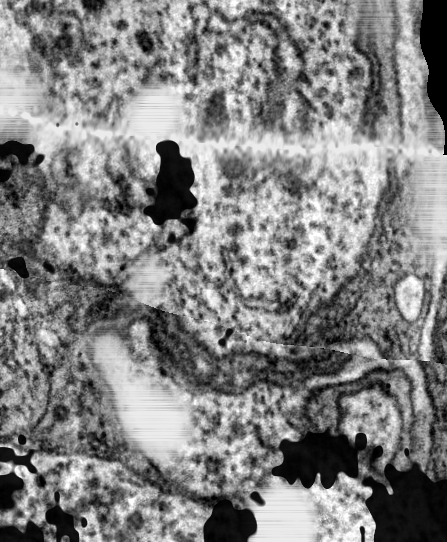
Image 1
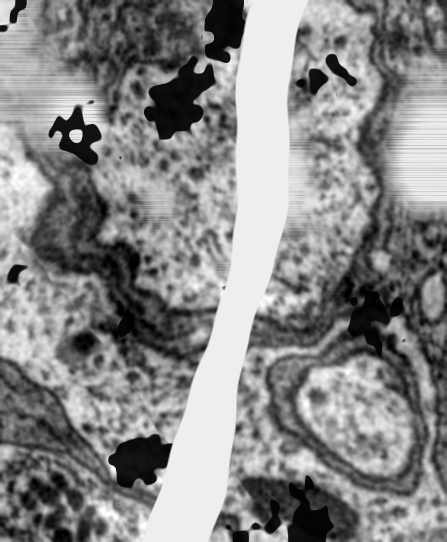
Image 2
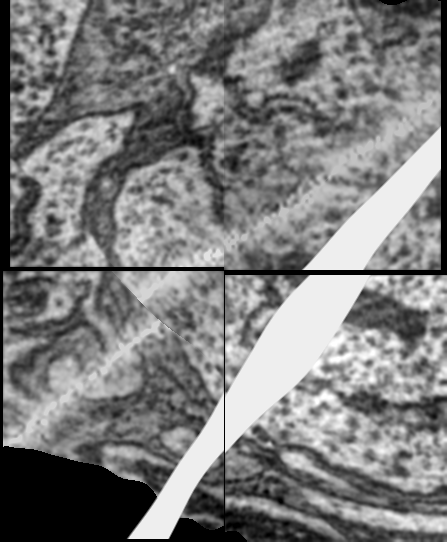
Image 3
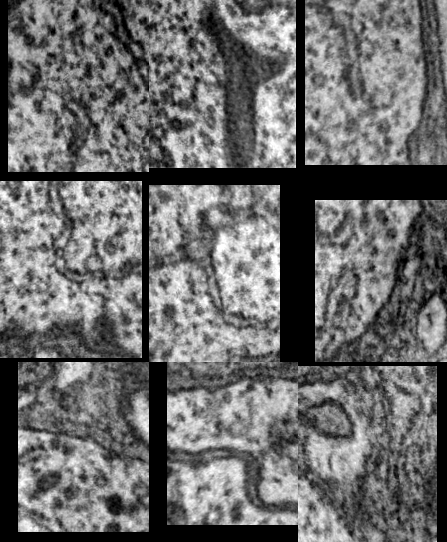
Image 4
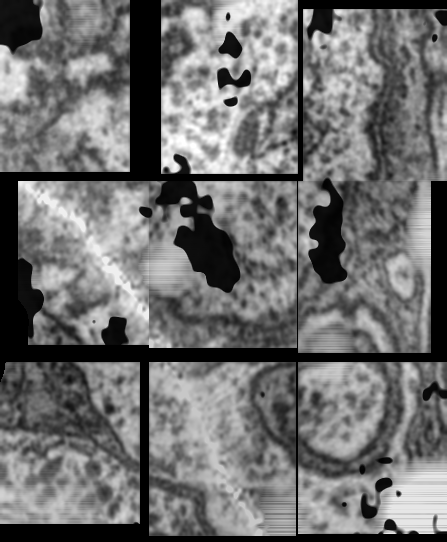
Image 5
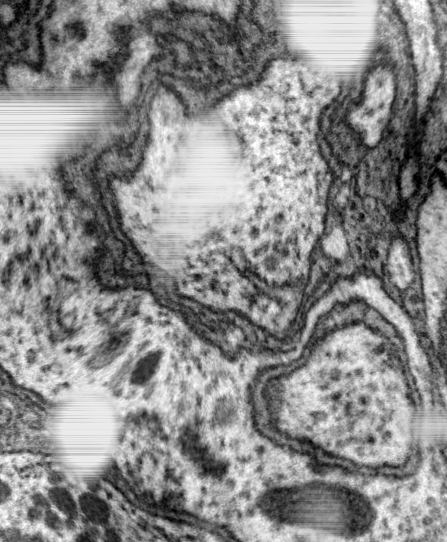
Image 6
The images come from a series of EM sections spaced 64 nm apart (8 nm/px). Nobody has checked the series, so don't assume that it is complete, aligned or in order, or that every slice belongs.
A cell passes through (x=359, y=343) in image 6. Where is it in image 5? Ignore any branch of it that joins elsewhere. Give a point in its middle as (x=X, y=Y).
(x=341, y=408)

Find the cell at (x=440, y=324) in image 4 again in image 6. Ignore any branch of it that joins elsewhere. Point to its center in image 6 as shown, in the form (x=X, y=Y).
(x=400, y=267)

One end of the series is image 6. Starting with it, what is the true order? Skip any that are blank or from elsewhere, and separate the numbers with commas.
6, 2, 5, 1, 3, 4

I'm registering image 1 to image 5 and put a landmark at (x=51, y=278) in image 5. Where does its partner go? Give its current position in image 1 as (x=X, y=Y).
(x=56, y=290)

